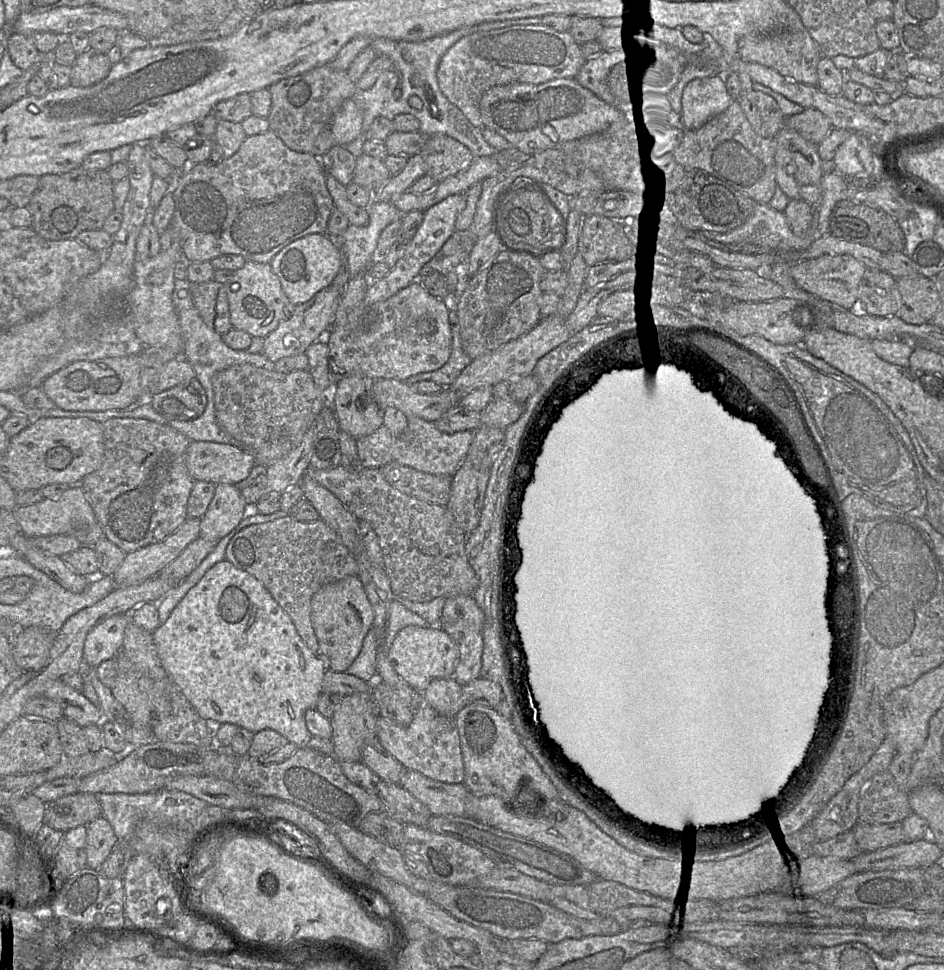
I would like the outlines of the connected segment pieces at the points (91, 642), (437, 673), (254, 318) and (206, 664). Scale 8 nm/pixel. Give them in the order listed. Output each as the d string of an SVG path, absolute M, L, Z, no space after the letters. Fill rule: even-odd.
M116 614L96 624L87 634L83 647L84 668L95 669L106 660L114 659L122 649L125 629L130 614Z
M439 625L404 627L397 633L387 652L397 675L419 693L423 693L435 679L453 677L457 655L454 641Z
M246 261L242 268L233 272L231 278L224 284L224 288L232 327L243 330L252 337L265 338L280 321L289 318L295 308L282 290L279 278L269 263Z
M224 559L220 562L217 562L215 565L213 565L210 569L208 569L204 576L201 578L201 580L193 586L186 595L182 598L182 600L177 604L177 606L173 609L170 616L166 620L166 622L162 625L159 625L159 627L152 632L152 637L154 644L157 649L157 655L160 660L160 663L164 670L166 671L169 680L172 682L172 684L175 686L175 688L187 699L187 701L190 703L190 705L195 709L195 711L200 715L201 718L205 719L212 725L219 725L223 723L231 723L234 724L240 728L244 728L252 733L257 733L264 729L271 729L279 733L281 736L285 737L289 742L296 745L298 748L302 748L307 746L309 740L311 739L312 735L308 731L304 719L304 714L308 709L315 709L315 705L317 703L317 700L321 694L321 685L323 681L323 676L326 671L323 662L316 658L315 655L310 651L310 649L307 647L305 642L302 640L300 635L298 634L290 616L280 607L280 605L276 602L276 600L272 597L270 592L265 588L265 586L258 581L253 575L249 574L248 572L236 568L232 563L230 563L228 560Z

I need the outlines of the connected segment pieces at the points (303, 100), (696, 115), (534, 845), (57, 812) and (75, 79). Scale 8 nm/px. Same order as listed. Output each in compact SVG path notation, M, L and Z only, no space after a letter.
M324 64L282 79L268 90L271 94L271 109L267 117L269 130L291 150L321 157L335 145L331 130L334 115L344 100L353 98L357 87L346 70L336 70Z
M711 75L690 81L684 87L681 98L683 127L686 130L699 129L722 113L732 100L723 75Z
M432 815L426 827L437 834L451 836L480 850L497 865L512 866L518 871L551 885L584 885L595 882L599 877L584 868L571 856L543 844L484 825L468 817Z
M76 792L46 804L43 823L65 833L100 816L102 807L96 796Z
M89 47L77 54L71 66L70 85L88 87L104 79L112 66L107 54Z

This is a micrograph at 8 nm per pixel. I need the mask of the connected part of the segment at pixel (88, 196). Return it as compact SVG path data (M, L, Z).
M82 167L39 177L27 206L31 212L31 229L50 241L75 239L82 231L101 229L114 210L114 182L107 170Z

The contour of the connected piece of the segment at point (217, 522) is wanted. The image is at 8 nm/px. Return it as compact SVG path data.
M233 484L215 485L214 496L200 519L199 537L217 544L244 518L246 502Z

